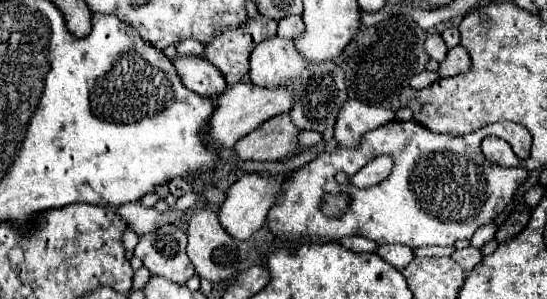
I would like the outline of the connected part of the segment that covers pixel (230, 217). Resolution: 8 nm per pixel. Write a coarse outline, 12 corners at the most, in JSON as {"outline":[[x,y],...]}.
{"outline":[[246,174],[228,188],[222,228],[248,240],[282,192],[284,174]]}

